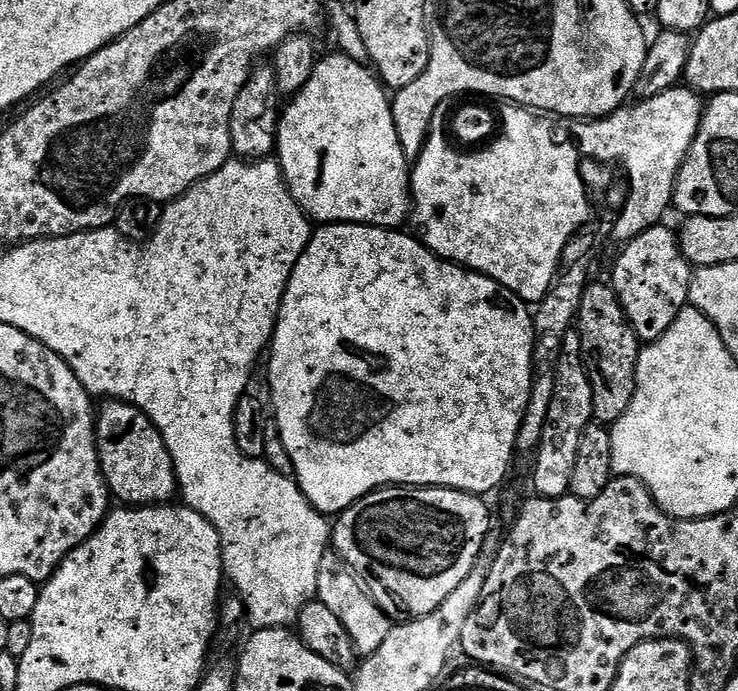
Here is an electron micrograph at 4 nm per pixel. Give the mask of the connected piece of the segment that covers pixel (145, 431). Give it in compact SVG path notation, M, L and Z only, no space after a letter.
M105 399L96 418L96 449L109 493L124 506L164 506L178 492L174 462L162 434L141 408L124 400Z

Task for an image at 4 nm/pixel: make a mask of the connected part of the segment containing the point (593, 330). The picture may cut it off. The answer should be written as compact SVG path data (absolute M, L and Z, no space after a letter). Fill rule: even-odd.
M592 282L584 289L574 330L580 336L580 357L590 378L592 415L599 423L611 426L626 414L634 398L636 363L642 345L616 298L616 291L607 283Z

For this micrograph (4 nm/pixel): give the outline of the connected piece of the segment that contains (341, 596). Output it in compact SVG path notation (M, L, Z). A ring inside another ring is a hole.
M335 551L325 552L322 562L318 566L316 595L323 604L330 606L330 611L342 621L342 626L346 626L346 634L350 634L357 653L361 657L372 656L378 650L378 646L382 646L382 642L386 642L386 634L390 634L390 630L394 626L393 621L377 606L371 591L349 568L348 563L336 555Z

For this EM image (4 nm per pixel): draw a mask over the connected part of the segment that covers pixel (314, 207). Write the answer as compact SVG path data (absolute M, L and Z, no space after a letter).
M335 54L317 59L312 77L295 96L287 101L280 117L280 129L276 135L275 155L278 157L280 171L284 174L290 194L300 203L300 208L313 221L326 224L369 224L375 228L399 229L400 224L409 219L412 211L412 189L410 187L410 162L404 157L402 146L398 142L398 130L394 126L390 96L382 87L381 81L365 65L354 62L343 54Z

